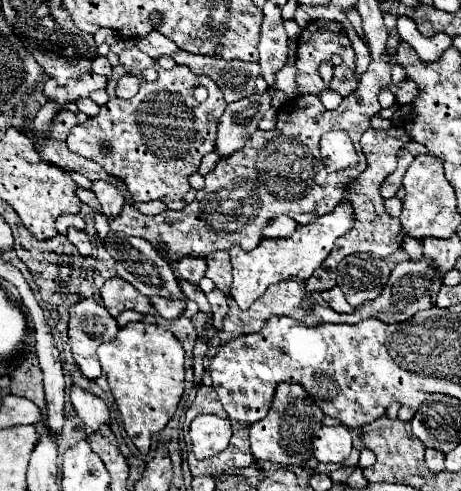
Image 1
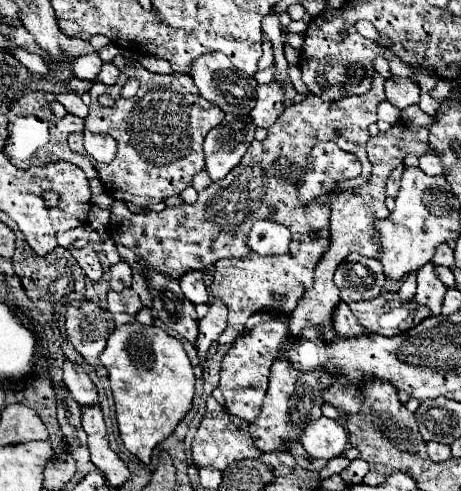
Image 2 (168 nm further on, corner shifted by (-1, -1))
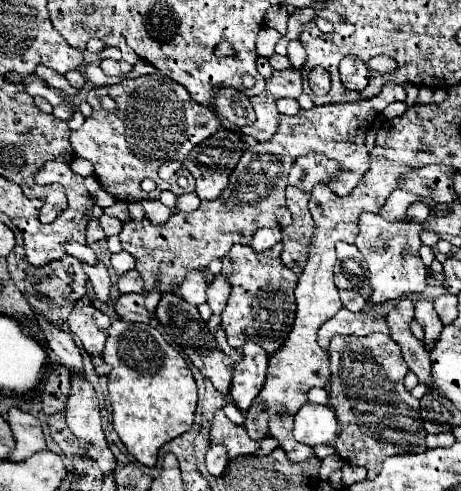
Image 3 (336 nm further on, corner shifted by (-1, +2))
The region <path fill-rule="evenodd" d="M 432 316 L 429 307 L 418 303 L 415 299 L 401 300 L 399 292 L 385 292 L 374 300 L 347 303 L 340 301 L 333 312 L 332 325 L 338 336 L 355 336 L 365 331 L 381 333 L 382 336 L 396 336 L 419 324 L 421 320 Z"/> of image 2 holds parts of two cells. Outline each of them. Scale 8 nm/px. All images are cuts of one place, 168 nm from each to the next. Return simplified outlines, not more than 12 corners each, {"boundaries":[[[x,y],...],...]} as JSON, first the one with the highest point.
{"boundaries":[[[399,292],[348,306],[366,331],[387,337],[432,316]],[[347,303],[333,312],[334,333],[347,337],[365,333]]]}

